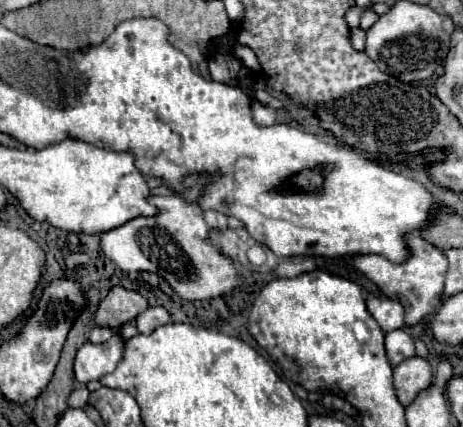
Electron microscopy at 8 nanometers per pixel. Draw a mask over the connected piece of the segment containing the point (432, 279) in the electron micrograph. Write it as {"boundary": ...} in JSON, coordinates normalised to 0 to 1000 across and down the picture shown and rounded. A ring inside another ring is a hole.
{"boundary":[[[888,546],[879,555],[879,578],[888,602],[875,616],[844,616],[819,597],[771,597],[758,602],[762,625],[788,639],[832,691],[853,691],[853,700],[875,724],[875,756],[896,761],[931,728],[944,728],[957,710],[957,672],[961,672],[961,639],[965,639],[965,602],[952,583],[922,569],[909,550]]]}

